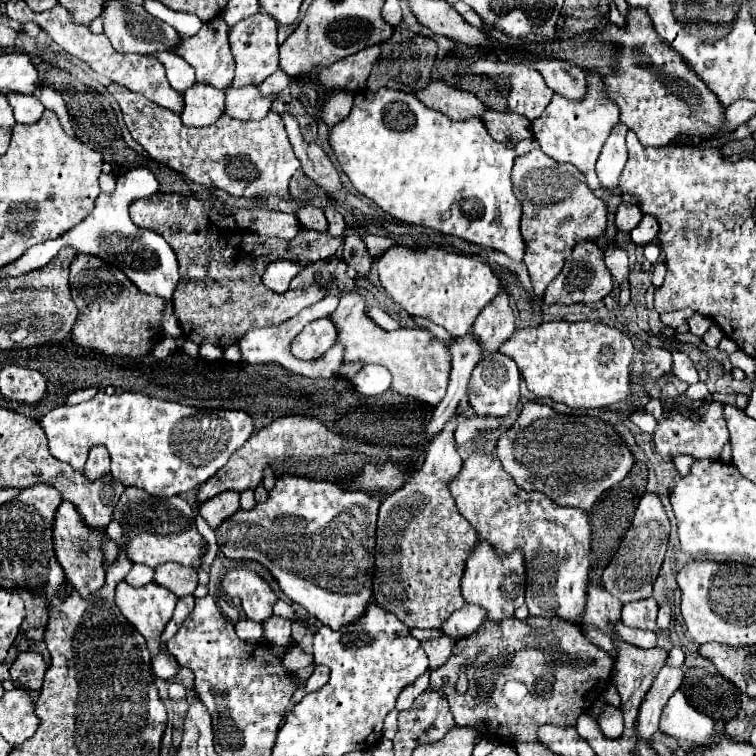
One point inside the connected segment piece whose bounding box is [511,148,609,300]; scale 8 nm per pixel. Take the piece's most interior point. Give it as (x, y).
(559, 211)

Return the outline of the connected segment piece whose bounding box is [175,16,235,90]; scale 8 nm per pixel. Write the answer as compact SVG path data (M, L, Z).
M215 18L205 22L203 28L181 42L175 50L177 56L187 60L197 74L197 82L211 84L215 88L225 90L235 72L235 62L231 58L231 46L227 42L229 26L223 18Z

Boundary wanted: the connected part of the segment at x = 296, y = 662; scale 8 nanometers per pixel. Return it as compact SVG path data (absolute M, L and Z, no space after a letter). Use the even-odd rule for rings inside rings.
M291 644L289 650L287 650L285 656L283 656L283 662L285 662L287 670L293 670L293 672L295 672L295 670L301 670L301 668L309 666L309 664L313 662L313 656L311 656L311 654L305 654L299 646Z

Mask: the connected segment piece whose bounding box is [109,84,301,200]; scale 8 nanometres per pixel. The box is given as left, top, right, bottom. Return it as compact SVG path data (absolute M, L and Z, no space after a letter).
M111 84L109 92L119 102L131 136L153 160L191 178L197 186L219 188L235 198L257 198L269 194L291 200L289 180L301 164L293 154L283 118L277 112L269 112L257 122L243 122L225 114L213 126L187 128L181 124L179 114L171 114L119 84Z

